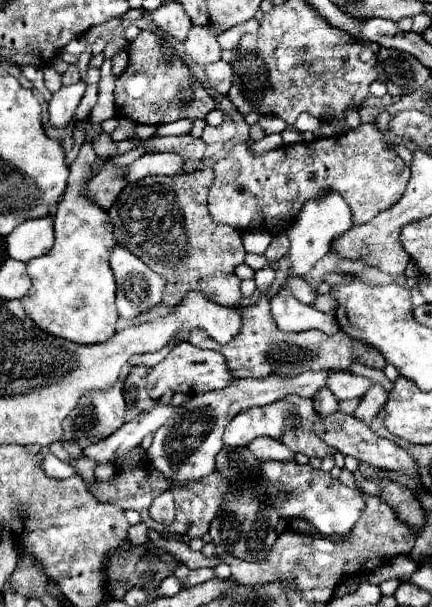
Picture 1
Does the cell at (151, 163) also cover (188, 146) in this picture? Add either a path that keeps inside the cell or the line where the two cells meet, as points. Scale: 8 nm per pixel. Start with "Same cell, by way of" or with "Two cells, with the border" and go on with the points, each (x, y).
Two cells, with the border (147, 152), (169, 152), (182, 156), (185, 162), (182, 174)

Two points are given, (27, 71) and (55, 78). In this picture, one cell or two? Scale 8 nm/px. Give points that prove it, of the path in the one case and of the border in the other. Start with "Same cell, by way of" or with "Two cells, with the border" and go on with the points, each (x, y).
Two cells, with the border (43, 68), (43, 73), (45, 75), (45, 87), (47, 87), (49, 92), (53, 94)

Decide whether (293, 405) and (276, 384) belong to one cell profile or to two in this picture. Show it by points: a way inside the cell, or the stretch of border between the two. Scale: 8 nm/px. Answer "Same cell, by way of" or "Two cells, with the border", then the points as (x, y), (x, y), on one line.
Two cells, with the border (224, 446), (223, 435), (225, 429), (235, 415), (239, 415), (239, 413), (251, 407), (274, 403), (292, 394), (300, 395), (304, 398), (313, 398)

